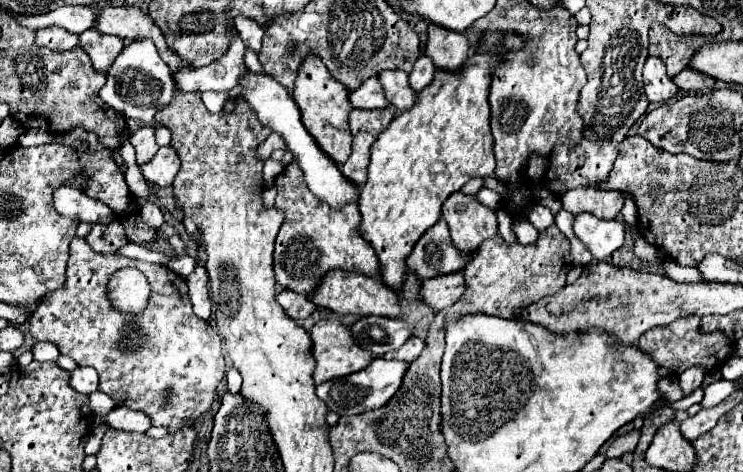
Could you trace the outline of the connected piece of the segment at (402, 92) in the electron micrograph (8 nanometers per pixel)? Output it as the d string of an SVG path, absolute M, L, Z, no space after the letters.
M380 71L378 81L384 87L384 95L390 105L394 105L400 111L406 111L414 105L416 93L410 91L408 75L404 71Z

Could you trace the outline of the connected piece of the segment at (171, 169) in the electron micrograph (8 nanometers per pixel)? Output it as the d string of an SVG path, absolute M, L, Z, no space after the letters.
M160 147L158 153L154 155L154 159L148 161L146 165L142 165L140 169L142 169L142 175L146 177L146 181L166 187L174 181L176 173L180 169L180 159L172 147Z

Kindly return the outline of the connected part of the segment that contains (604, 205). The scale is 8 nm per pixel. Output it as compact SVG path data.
M578 187L562 195L562 207L572 215L592 213L598 219L616 219L624 207L624 195L620 191L602 191L596 187Z

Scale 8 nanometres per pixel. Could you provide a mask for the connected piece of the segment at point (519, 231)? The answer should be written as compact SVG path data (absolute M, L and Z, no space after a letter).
M514 219L514 223L512 223L512 229L514 229L514 233L516 233L516 237L518 237L518 241L522 243L522 245L530 245L530 243L536 243L538 241L538 229L530 223L530 221L520 221L520 219Z

